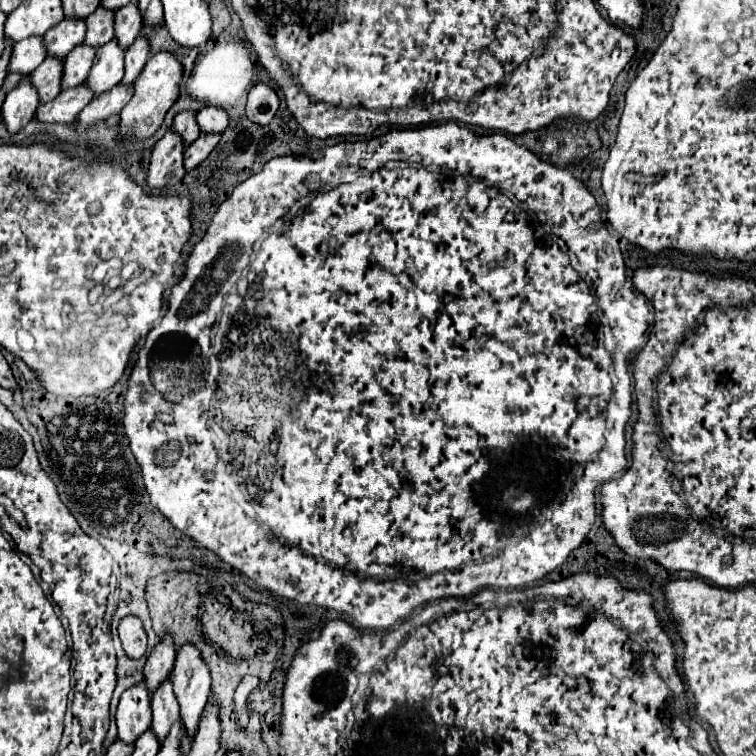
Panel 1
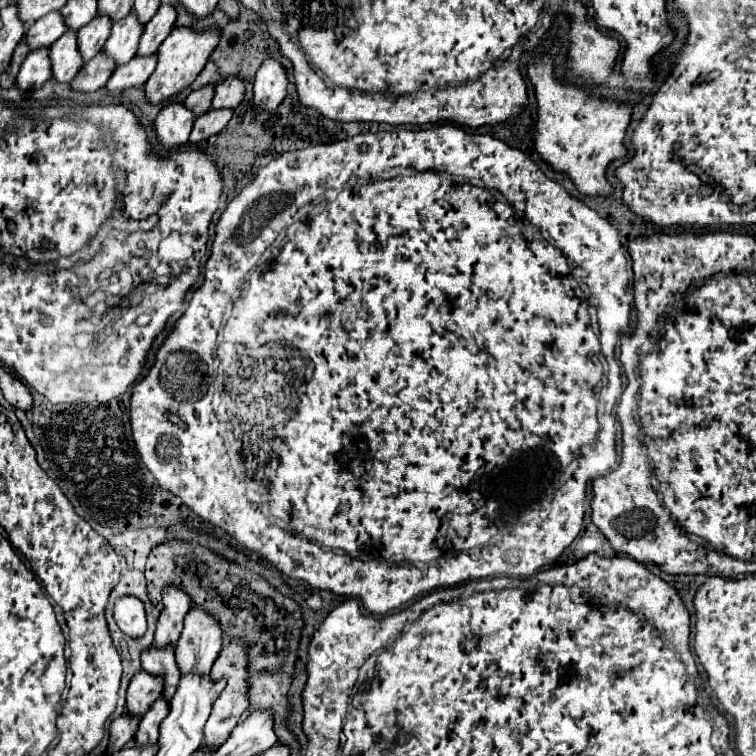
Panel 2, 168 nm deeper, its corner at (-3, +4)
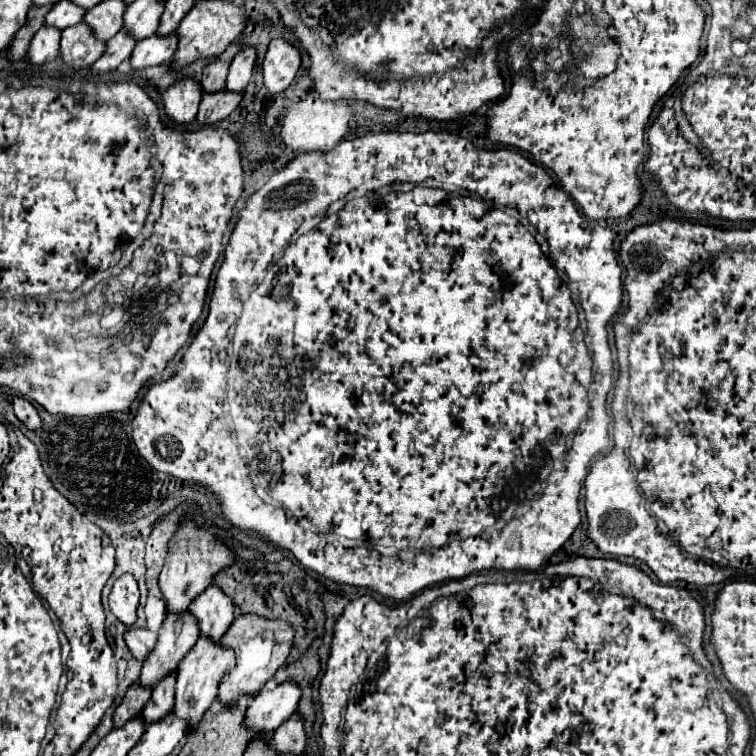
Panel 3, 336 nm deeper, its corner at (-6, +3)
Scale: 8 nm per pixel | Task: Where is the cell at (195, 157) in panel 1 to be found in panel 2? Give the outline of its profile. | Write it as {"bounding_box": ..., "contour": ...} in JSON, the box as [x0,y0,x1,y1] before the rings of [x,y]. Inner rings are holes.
{"bounding_box":[189,109,233,145],"contour":[[[219,109],[219,111],[207,111],[205,115],[197,117],[195,119],[195,125],[193,125],[193,131],[191,131],[191,137],[189,137],[189,143],[191,145],[197,145],[201,141],[207,141],[211,135],[217,135],[225,129],[225,125],[229,123],[233,111],[231,109]]]}

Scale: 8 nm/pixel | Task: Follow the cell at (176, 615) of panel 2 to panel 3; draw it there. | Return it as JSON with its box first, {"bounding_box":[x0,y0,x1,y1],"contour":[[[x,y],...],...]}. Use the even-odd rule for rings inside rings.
{"bounding_box":[160,516,236,612],"contour":[[[186,516],[168,542],[166,564],[160,572],[160,590],[166,600],[168,612],[188,610],[190,602],[212,584],[214,576],[226,566],[232,566],[234,562],[236,554],[220,538],[216,538],[212,532],[204,528],[198,528],[194,518]]]}

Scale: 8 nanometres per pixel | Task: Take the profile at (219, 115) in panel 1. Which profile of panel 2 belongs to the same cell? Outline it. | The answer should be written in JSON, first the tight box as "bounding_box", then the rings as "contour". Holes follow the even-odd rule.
{"bounding_box":[211,77,245,109],"contour":[[[229,77],[215,87],[211,109],[235,109],[243,101],[243,93],[245,93],[243,81],[237,77]]]}

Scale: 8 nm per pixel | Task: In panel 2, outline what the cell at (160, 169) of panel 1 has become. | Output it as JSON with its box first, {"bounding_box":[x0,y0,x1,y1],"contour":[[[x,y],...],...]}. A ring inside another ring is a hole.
{"bounding_box":[155,105,195,153],"contour":[[[167,105],[155,119],[159,145],[171,153],[189,141],[195,115],[185,105]]]}

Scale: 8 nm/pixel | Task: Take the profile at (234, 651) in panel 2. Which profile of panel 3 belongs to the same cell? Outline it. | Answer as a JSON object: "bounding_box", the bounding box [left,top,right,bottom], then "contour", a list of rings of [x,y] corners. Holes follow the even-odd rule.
{"bounding_box":[218,614,294,704],"contour":[[[238,614],[230,624],[230,630],[222,636],[222,644],[230,646],[236,652],[236,664],[230,672],[224,674],[222,684],[218,686],[218,698],[222,704],[230,704],[242,696],[254,696],[264,688],[266,680],[286,662],[290,648],[294,644],[294,628],[282,620],[270,620],[256,614]]]}

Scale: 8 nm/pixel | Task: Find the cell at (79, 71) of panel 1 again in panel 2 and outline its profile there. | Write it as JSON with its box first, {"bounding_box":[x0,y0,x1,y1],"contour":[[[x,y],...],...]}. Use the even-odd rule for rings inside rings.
{"bounding_box":[77,17,111,63],"contour":[[[95,17],[89,25],[77,31],[77,47],[85,63],[91,61],[103,49],[109,33],[111,33],[109,17]]]}

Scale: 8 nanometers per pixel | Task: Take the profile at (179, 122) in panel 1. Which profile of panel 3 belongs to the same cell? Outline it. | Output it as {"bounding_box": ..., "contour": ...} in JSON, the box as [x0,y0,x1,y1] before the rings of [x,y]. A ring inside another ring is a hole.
{"bounding_box":[200,60,228,92],"contour":[[[216,60],[204,68],[200,84],[204,92],[216,92],[226,86],[226,76],[228,76],[228,62]]]}

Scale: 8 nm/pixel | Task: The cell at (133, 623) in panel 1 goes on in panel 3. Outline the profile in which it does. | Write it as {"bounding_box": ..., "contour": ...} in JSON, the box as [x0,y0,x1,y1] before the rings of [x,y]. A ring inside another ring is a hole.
{"bounding_box":[108,574,138,626],"contour":[[[122,574],[110,590],[108,604],[112,614],[126,626],[132,626],[136,620],[136,608],[138,608],[138,584],[132,574]]]}

